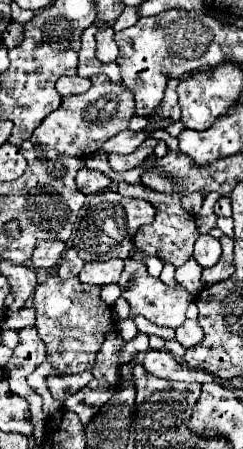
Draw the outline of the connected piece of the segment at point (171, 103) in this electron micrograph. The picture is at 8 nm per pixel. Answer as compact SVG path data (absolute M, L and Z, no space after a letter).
M171 79L167 83L167 89L165 89L165 97L161 101L161 107L159 107L159 115L153 115L149 119L149 123L157 123L157 121L163 121L163 119L171 119L171 121L179 121L179 105L177 105L177 85L179 85L179 79Z

